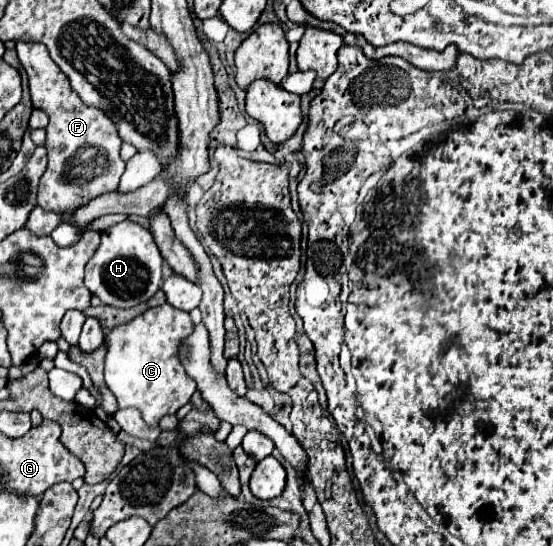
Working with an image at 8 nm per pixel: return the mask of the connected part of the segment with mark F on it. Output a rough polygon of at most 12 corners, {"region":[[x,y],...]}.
{"region":[[16,43],[46,111],[36,203],[74,211],[116,191],[116,125],[84,105],[40,43]]}

